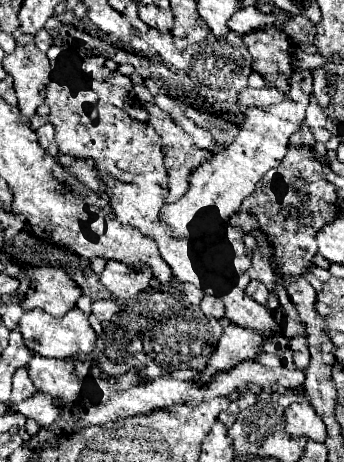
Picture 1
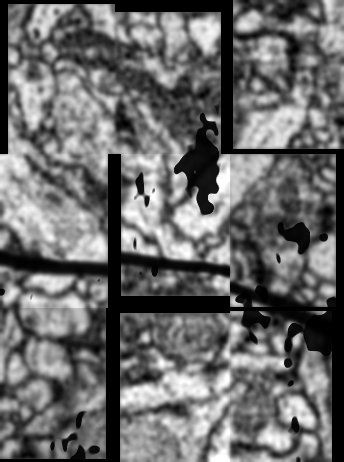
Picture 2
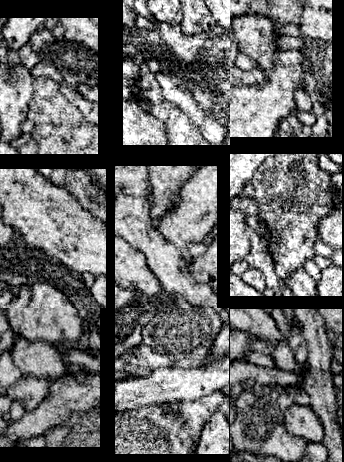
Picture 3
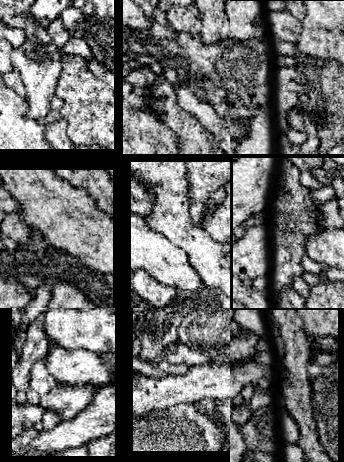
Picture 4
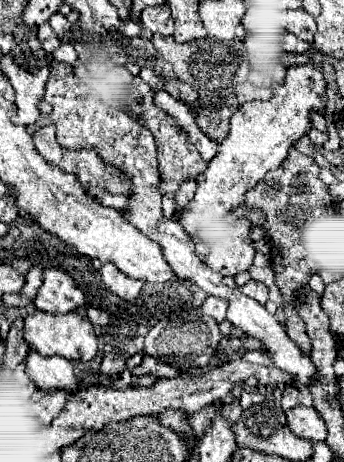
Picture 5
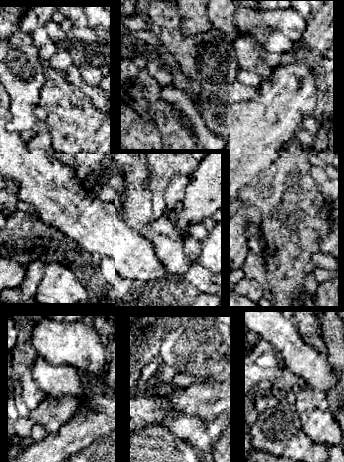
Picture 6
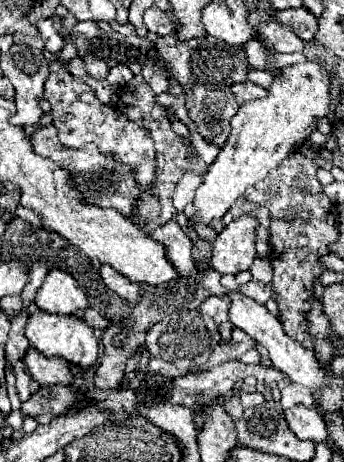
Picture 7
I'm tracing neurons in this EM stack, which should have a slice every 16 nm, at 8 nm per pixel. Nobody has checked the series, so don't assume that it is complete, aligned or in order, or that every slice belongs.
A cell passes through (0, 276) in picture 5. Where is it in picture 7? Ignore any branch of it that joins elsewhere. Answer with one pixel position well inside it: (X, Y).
(2, 279)

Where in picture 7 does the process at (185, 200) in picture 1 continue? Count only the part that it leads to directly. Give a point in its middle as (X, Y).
(268, 130)

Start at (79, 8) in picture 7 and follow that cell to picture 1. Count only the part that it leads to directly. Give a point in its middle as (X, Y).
(99, 11)

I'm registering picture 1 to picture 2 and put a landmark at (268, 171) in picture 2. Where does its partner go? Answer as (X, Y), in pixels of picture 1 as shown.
(279, 162)

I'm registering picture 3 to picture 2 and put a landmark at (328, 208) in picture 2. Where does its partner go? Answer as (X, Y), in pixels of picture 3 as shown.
(337, 187)

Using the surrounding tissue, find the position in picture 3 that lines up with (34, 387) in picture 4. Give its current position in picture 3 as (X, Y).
(1, 377)

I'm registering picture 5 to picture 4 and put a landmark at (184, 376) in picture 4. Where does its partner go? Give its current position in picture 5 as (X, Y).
(148, 388)

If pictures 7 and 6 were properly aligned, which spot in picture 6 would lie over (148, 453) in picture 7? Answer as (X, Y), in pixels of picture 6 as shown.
(163, 461)

